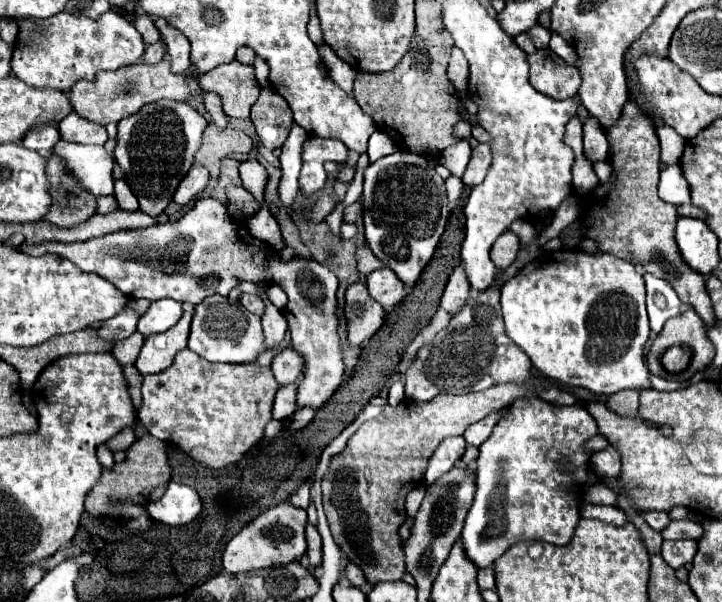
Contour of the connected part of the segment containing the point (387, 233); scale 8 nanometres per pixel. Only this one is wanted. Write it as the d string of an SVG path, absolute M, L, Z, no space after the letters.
M396 151L366 167L362 205L368 247L382 263L386 263L386 267L396 271L410 289L432 259L450 217L444 179L424 157Z

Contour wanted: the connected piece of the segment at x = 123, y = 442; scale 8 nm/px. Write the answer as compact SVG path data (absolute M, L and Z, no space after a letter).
M126 427L122 433L118 433L116 437L112 437L106 447L116 453L116 451L126 451L130 445L134 443L134 433L132 433L132 427Z

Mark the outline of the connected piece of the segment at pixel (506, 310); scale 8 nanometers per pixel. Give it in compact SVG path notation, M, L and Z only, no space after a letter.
M584 249L542 253L502 287L502 315L506 335L530 357L542 375L554 381L588 389L596 395L650 387L650 371L644 363L644 345L650 335L644 279L624 259L610 253L586 253Z

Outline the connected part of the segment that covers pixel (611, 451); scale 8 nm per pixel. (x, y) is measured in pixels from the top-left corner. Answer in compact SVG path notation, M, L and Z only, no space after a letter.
M608 445L604 451L598 451L590 459L592 467L604 477L618 477L620 475L620 453L614 445Z

